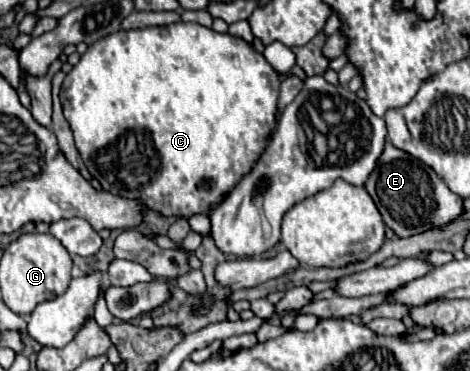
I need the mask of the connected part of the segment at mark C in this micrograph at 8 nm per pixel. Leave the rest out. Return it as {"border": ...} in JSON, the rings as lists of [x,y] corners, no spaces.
{"border":[[[172,23],[166,27],[146,27],[146,29],[132,29],[132,31],[118,31],[100,39],[88,47],[88,51],[80,57],[74,69],[66,75],[62,83],[60,101],[64,107],[64,117],[74,131],[76,149],[94,179],[100,181],[102,189],[128,197],[128,199],[142,199],[148,209],[154,209],[162,215],[176,215],[176,217],[190,217],[194,213],[208,213],[214,203],[220,203],[226,193],[234,189],[234,185],[250,173],[256,159],[262,155],[266,147],[266,135],[274,129],[276,121],[276,105],[278,105],[278,73],[266,63],[266,59],[254,51],[240,37],[232,37],[228,33],[220,35],[212,29],[206,29],[198,23]]]}

